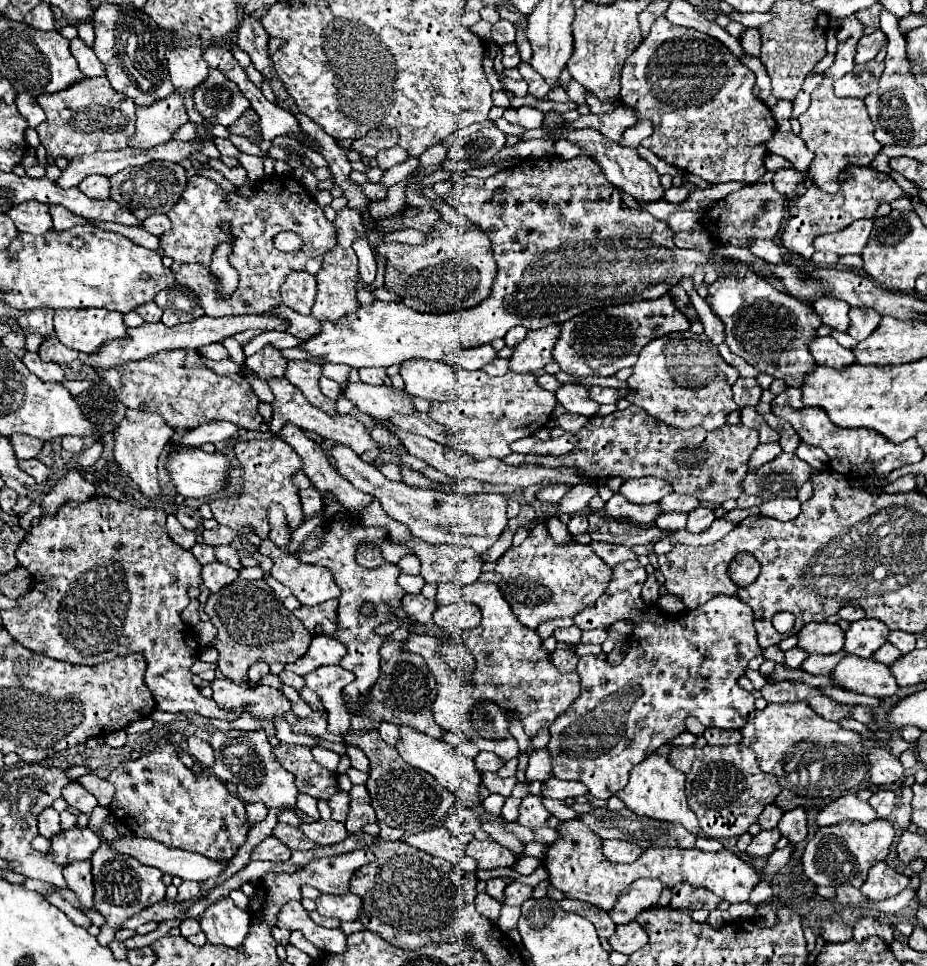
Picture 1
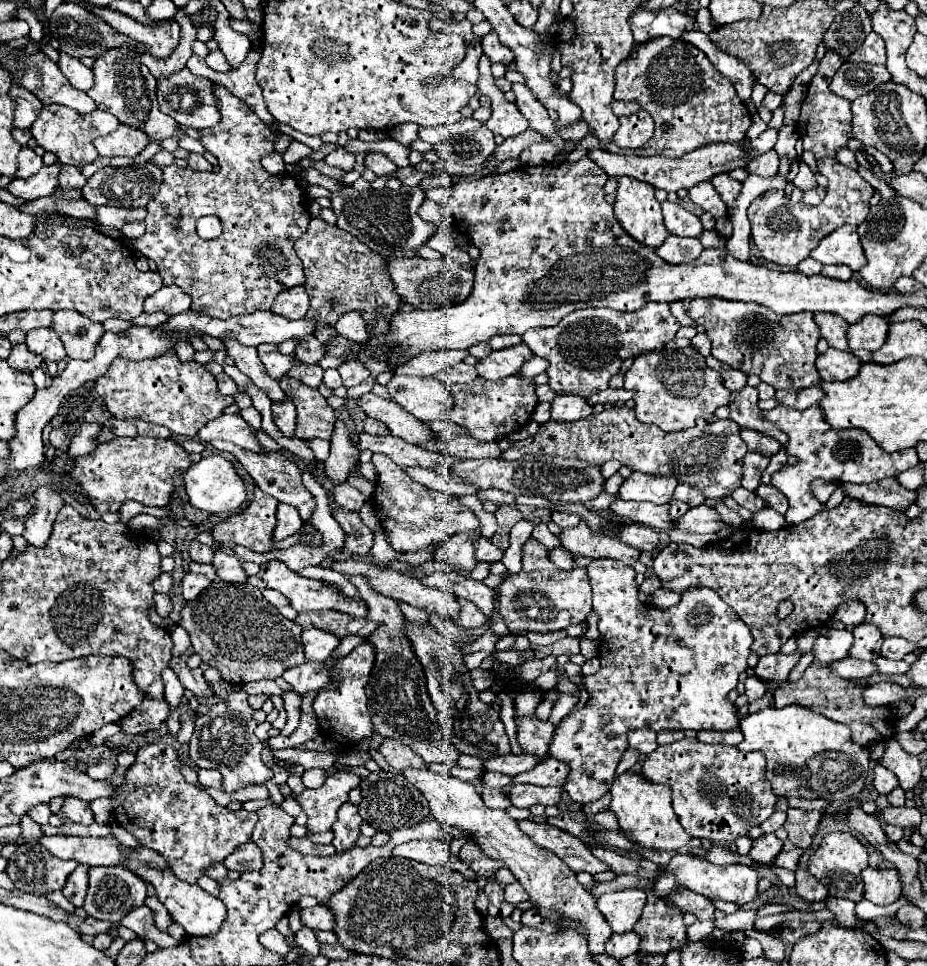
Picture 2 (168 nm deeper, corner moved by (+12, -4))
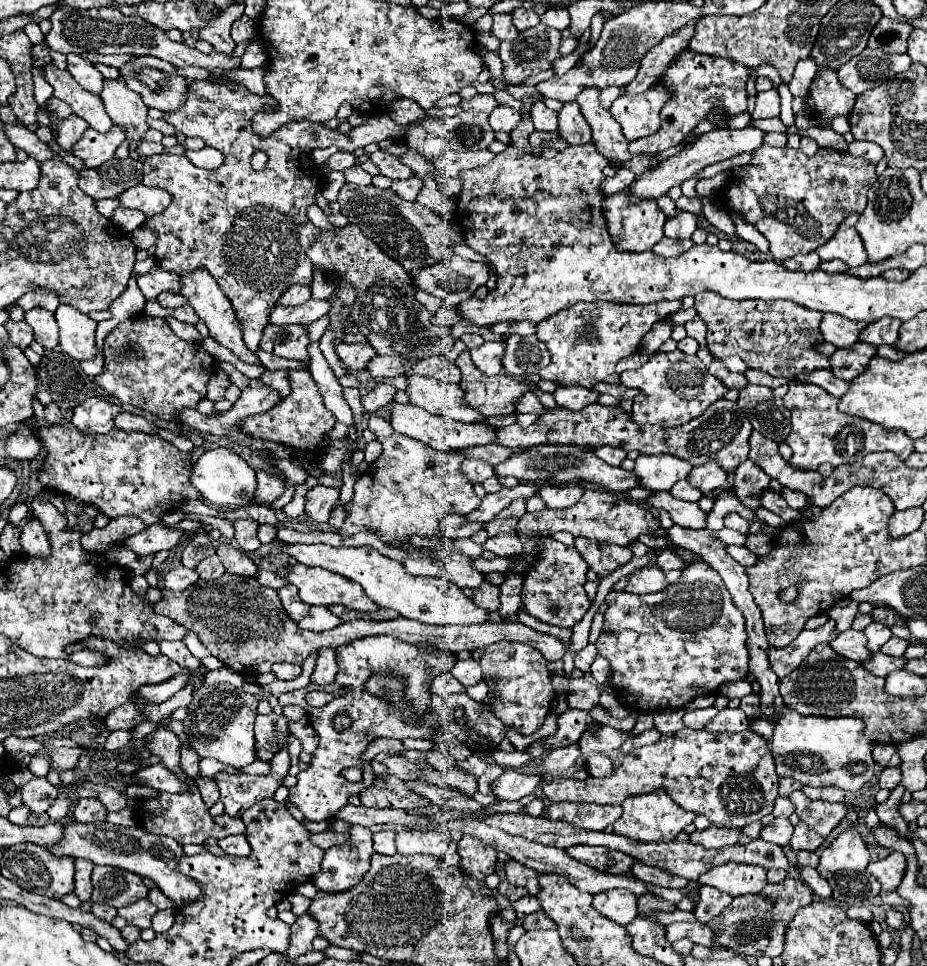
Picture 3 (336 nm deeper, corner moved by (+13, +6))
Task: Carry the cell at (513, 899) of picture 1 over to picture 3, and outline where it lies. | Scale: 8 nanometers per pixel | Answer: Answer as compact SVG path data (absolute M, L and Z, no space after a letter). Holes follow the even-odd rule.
M509 860L505 864L505 876L511 884L515 886L523 886L527 888L527 892L531 896L535 896L535 892L539 890L539 884L537 884L537 872L533 872L531 868L525 868L521 862L517 860Z

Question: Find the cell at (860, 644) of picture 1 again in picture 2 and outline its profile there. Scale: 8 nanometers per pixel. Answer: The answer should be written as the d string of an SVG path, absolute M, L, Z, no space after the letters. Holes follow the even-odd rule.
M864 622L854 628L854 646L850 650L850 658L858 660L874 660L880 656L880 646L884 642L884 636L878 628Z

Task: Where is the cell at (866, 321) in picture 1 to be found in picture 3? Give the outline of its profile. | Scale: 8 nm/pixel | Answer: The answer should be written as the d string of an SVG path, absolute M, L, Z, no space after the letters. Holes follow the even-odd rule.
M881 318L877 322L871 322L863 328L859 340L869 342L873 346L879 344L893 344L897 340L897 332L899 332L901 320L893 320L893 318Z

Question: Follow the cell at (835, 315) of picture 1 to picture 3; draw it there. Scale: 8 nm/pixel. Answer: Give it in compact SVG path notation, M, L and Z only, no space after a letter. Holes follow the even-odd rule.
M827 312L827 314L823 314L821 334L835 348L849 348L859 340L859 332L865 326L867 324L861 324L861 322L855 322L855 320L845 320L843 316Z

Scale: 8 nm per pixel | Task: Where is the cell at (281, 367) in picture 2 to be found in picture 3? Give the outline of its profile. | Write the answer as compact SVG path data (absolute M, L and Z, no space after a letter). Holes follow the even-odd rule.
M291 324L289 328L265 326L259 344L259 348L269 354L281 358L293 358L293 360L307 360L309 358L307 346L309 346L309 338L305 326L295 326L295 324Z

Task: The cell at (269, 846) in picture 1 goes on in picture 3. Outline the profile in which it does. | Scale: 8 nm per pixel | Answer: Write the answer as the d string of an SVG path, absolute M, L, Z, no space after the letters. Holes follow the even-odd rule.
M237 834L237 836L227 836L219 840L219 846L229 854L229 856L249 856L251 854L251 846L247 842L245 834Z

